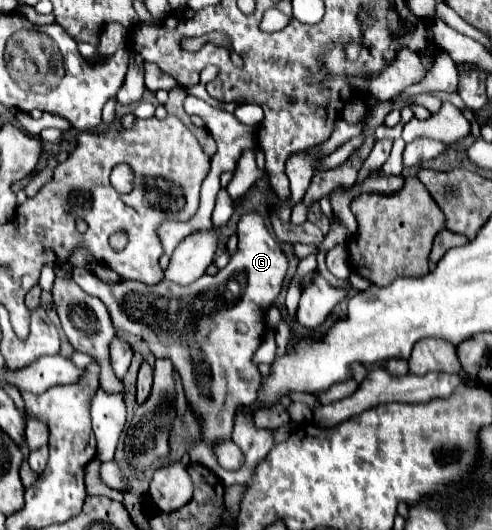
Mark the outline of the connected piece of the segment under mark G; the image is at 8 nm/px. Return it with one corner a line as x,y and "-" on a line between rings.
252,212
238,222
238,250
232,254
228,266
222,268
216,276
204,274
188,286
168,280
154,286
138,280
120,280
116,284
108,284
100,282
100,278
96,278
96,274
86,268
74,268
72,278
84,292
104,302
116,332
140,336
156,358
170,358
174,362
184,384
186,402
192,406
194,412
202,416
204,436
210,446
214,446
218,438
230,438
234,428
236,406
240,402
256,402
256,390
260,388
260,372
258,366
252,362
252,356
264,340
264,316
274,298
280,294
286,268
288,260
280,250
278,240
264,226
262,216

